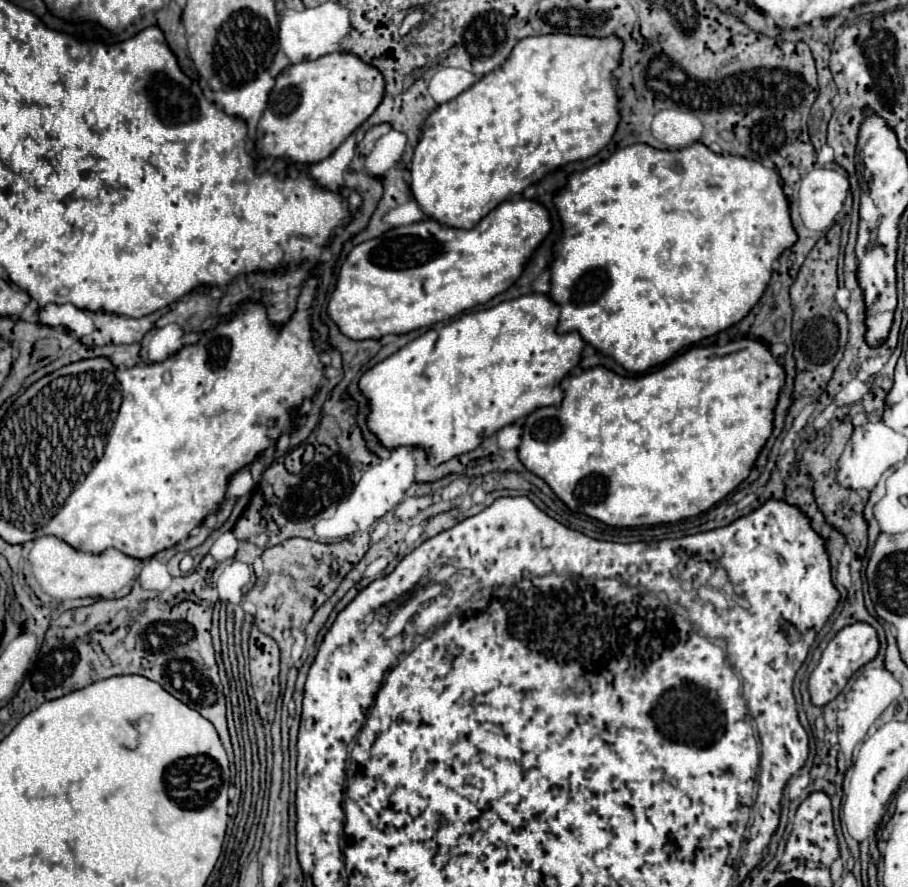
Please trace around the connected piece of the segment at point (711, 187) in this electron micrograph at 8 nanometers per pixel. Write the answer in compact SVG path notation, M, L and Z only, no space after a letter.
M695 142L681 150L655 150L647 144L633 144L617 150L609 160L595 164L585 172L571 174L565 190L555 196L555 206L565 226L565 234L555 248L555 260L551 264L549 296L561 308L565 306L565 314L561 314L557 330L577 330L585 338L585 342L593 344L599 352L615 358L629 372L647 372L659 364L665 364L681 348L687 348L689 344L695 344L743 320L755 306L755 302L759 302L759 298L763 296L771 280L771 264L779 258L779 254L783 254L783 250L791 248L797 242L797 234L789 218L789 200L783 192L779 172L743 156L715 154L701 142Z

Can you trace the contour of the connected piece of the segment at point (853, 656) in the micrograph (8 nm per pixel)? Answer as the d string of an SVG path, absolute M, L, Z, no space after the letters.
M855 622L845 626L843 630L837 632L837 636L827 644L817 668L811 672L809 676L809 694L811 694L811 702L815 706L825 706L829 704L847 684L847 680L865 664L869 664L879 652L879 638L877 632L871 624L865 622Z

